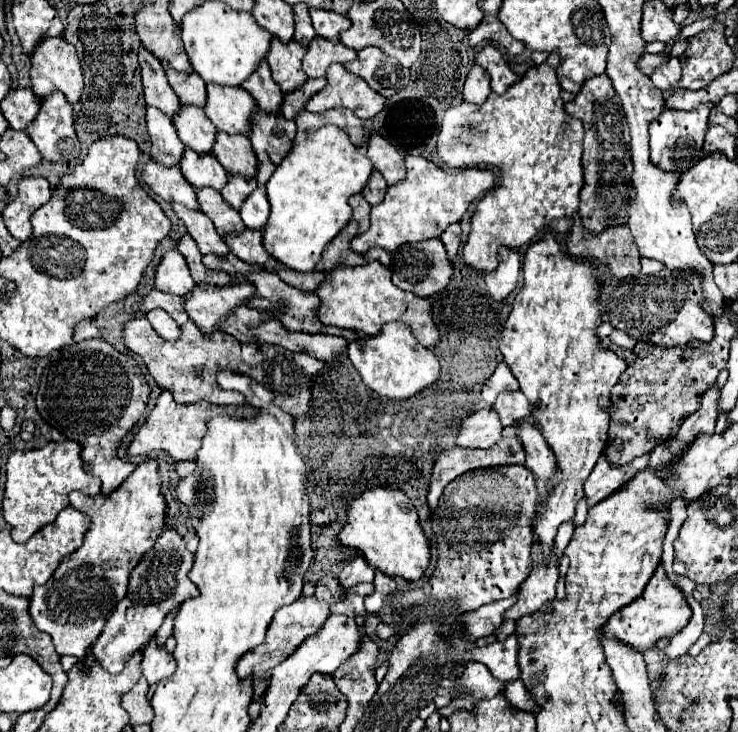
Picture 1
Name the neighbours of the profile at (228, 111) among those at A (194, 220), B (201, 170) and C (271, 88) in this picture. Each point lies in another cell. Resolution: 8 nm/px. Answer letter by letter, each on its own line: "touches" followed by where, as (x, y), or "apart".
A: apart
B: apart
C: touches (252, 96)

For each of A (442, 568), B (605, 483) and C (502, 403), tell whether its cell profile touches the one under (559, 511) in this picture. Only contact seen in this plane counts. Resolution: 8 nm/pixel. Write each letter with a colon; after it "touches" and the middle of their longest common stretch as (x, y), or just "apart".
A: touches (533, 520)
B: touches (590, 473)
C: touches (529, 401)

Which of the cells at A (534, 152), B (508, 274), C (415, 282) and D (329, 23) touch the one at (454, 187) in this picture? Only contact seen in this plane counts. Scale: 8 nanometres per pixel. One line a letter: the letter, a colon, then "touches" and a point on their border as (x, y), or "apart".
A: touches (468, 167)
B: apart
C: touches (414, 241)
D: apart

